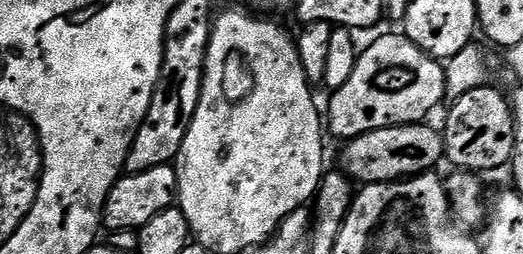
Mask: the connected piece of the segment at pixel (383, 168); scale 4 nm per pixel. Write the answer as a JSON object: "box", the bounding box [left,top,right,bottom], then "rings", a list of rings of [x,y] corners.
{"box":[339,123,445,185],"rings":[[[407,123],[401,127],[374,129],[343,144],[339,166],[349,179],[360,185],[395,183],[414,175],[429,174],[445,158],[444,136],[424,123]]]}

